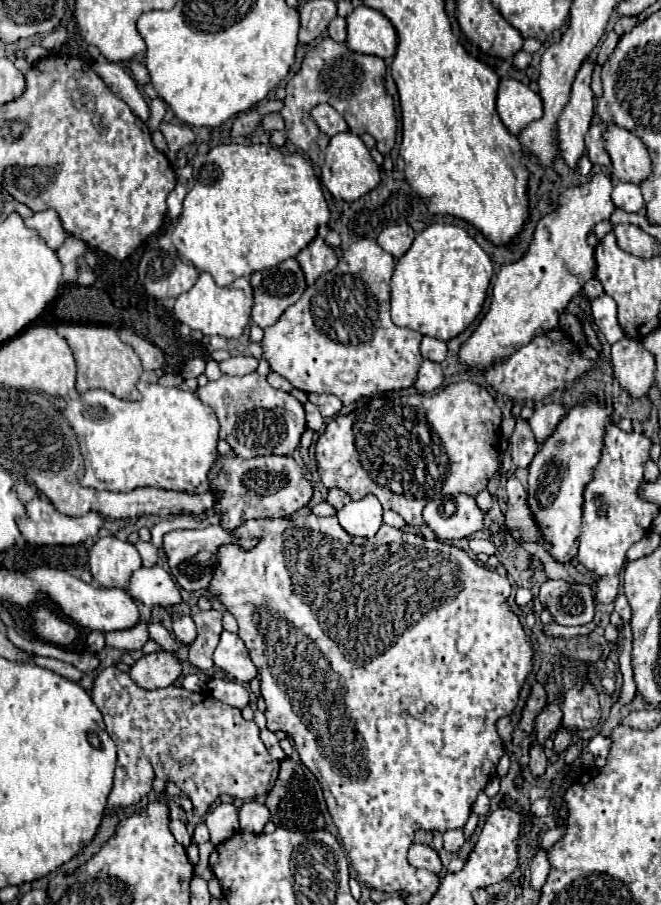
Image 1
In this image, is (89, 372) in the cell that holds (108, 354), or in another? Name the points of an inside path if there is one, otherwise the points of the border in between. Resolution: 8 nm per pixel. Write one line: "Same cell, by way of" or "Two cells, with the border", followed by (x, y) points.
Same cell, by way of (98, 360)

